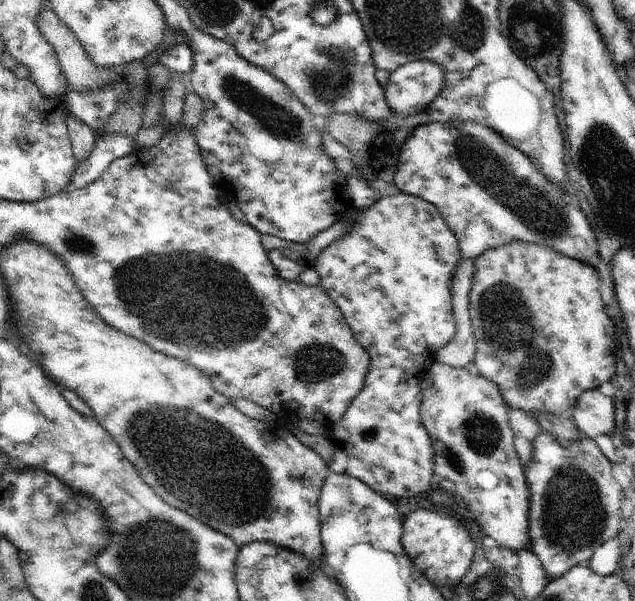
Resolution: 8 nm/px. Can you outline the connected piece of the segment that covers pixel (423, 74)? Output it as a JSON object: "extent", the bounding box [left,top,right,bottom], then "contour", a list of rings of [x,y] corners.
{"extent":[384,59,445,117],"contour":[[[428,59],[407,62],[389,75],[389,83],[384,88],[387,103],[395,115],[409,117],[426,110],[445,85],[445,71],[438,63]]]}

